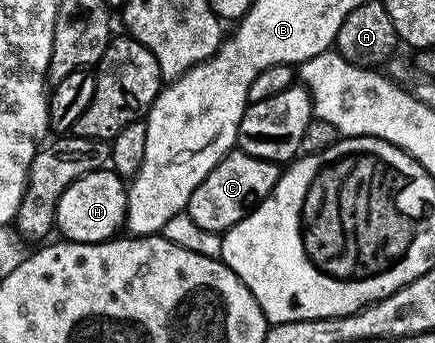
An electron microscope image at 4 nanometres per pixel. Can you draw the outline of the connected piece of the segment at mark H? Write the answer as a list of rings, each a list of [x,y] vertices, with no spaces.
[[[107,167],[86,174],[74,181],[58,198],[55,231],[61,232],[64,240],[83,244],[97,244],[113,239],[119,228],[125,227],[124,215],[128,209],[128,189],[125,181]]]

